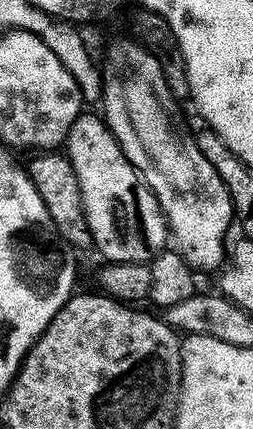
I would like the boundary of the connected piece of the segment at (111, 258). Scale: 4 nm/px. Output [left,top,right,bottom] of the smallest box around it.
[65,114,169,264]

